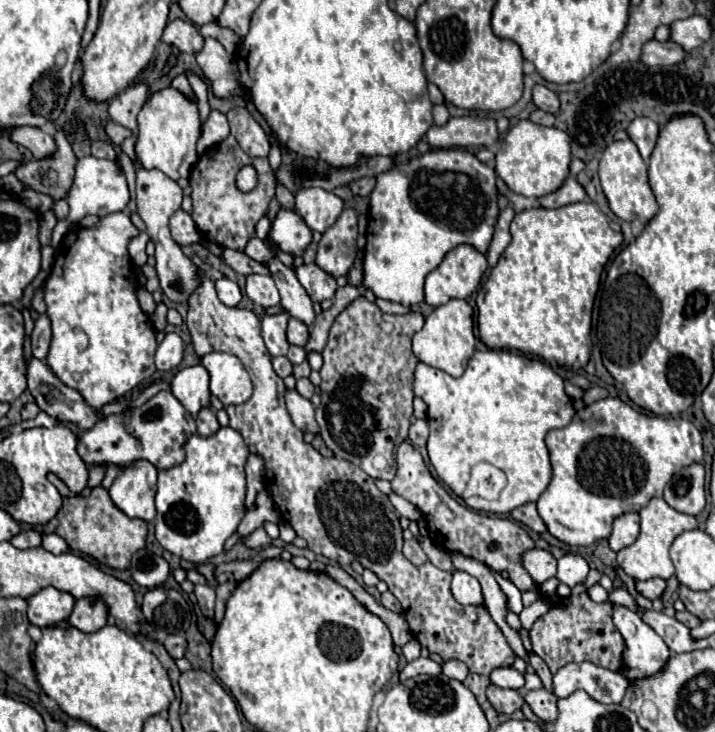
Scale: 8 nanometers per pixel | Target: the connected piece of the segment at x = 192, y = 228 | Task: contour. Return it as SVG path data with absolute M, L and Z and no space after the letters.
M178 209L172 217L170 217L170 233L174 237L174 241L178 245L188 245L188 243L196 243L200 239L200 233L196 229L196 223L192 221L190 213Z

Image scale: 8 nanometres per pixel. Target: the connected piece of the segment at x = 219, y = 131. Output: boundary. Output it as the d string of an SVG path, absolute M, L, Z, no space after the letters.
M210 111L206 123L202 125L202 137L198 141L198 153L202 155L204 151L208 151L210 147L214 147L216 143L224 141L226 137L230 135L228 131L228 121L226 121L226 115L220 113L220 111Z

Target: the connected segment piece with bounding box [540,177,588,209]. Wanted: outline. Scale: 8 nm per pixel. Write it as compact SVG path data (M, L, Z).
M568 177L562 187L550 195L544 195L540 197L540 205L542 207L562 207L562 205L568 205L568 203L578 203L578 201L586 201L588 195L584 191L584 187L574 179L574 177Z

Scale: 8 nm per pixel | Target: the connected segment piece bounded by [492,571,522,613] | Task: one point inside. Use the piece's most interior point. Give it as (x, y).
(511, 591)

